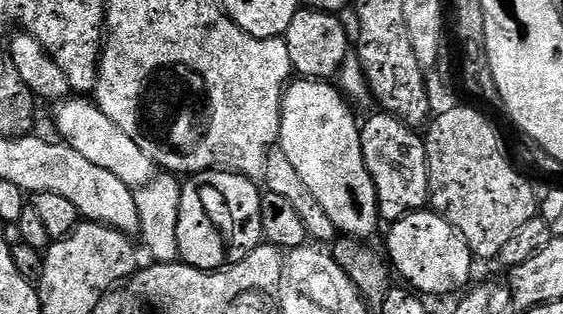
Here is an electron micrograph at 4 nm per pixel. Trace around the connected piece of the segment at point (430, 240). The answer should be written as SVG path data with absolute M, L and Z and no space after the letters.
M434 211L408 213L388 229L391 230L387 233L386 256L394 272L398 276L400 273L417 292L428 293L431 297L443 297L446 293L468 288L467 280L471 277L473 262L471 248L444 217Z

